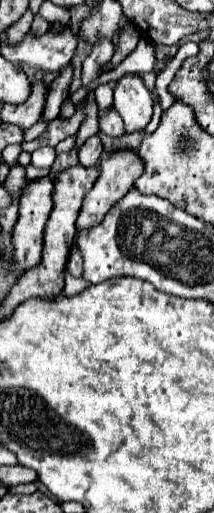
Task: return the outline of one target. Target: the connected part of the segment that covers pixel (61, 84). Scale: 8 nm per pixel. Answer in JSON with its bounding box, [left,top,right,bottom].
[43,64,73,120]

